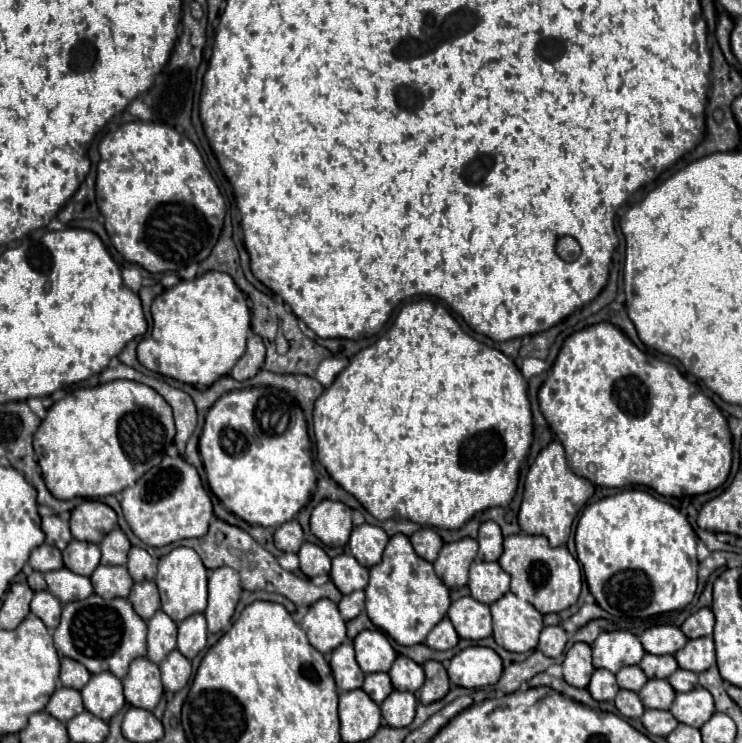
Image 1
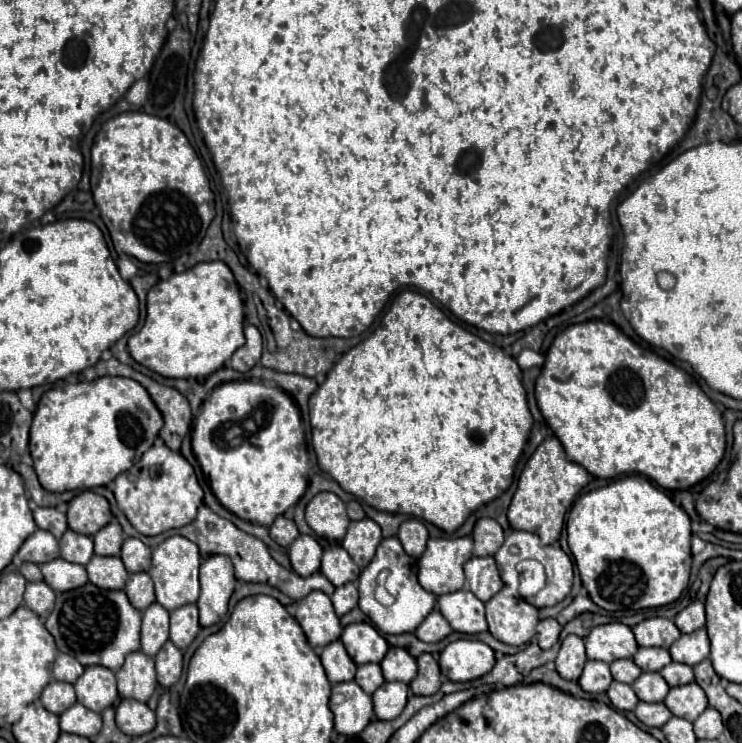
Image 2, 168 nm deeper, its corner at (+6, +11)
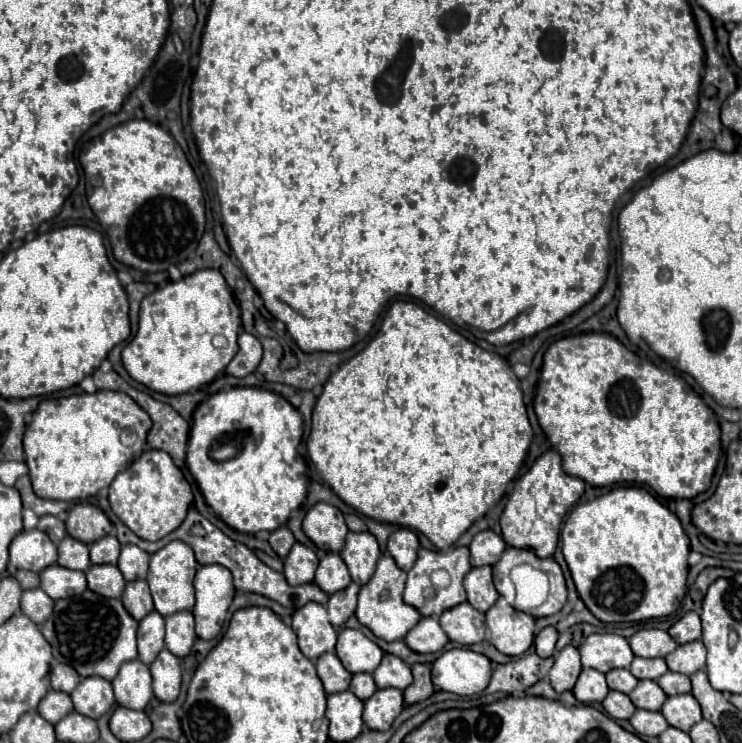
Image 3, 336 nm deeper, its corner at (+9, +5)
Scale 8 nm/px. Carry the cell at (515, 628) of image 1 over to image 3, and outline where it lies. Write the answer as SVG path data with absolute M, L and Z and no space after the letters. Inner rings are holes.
M503 597L485 613L487 635L485 639L509 657L523 655L535 637L535 617L513 609Z

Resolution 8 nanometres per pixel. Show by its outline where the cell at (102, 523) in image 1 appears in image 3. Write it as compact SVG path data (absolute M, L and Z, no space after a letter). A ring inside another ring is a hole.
M79 503L69 511L67 517L67 533L73 539L79 539L81 543L93 543L105 535L109 535L113 529L107 515L91 505L91 503Z

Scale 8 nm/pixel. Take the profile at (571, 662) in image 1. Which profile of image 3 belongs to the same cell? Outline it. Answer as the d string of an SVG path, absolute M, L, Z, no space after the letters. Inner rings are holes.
M567 645L563 651L559 651L559 655L555 657L555 665L549 671L551 687L559 693L571 691L579 673L581 673L579 651L577 651L577 647Z

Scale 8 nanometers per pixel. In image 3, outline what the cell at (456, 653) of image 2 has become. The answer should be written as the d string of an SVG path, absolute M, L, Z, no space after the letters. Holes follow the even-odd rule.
M465 647L445 651L431 667L434 690L475 695L481 693L491 679L491 661Z

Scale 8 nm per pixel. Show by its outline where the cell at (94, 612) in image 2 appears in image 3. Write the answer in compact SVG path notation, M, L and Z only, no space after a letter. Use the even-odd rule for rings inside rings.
M93 591L55 601L51 617L41 625L45 641L53 649L53 657L75 667L81 677L97 675L107 681L115 679L121 663L137 659L137 621L125 611L121 599L107 599Z

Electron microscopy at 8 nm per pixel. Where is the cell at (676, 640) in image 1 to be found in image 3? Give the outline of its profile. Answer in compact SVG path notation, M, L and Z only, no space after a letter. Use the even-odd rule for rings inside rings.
M641 629L629 639L629 643L637 657L665 657L677 647L669 633L661 629Z

